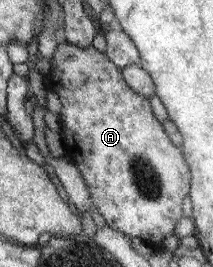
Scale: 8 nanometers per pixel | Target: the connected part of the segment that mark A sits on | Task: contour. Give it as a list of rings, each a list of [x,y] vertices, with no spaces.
[[[64,43],[56,46],[49,61],[52,68],[43,76],[43,86],[57,93],[61,103],[59,134],[64,155],[77,165],[96,211],[108,228],[122,236],[141,239],[147,245],[160,245],[164,238],[173,235],[176,221],[183,216],[182,201],[189,193],[191,177],[180,148],[170,142],[152,115],[148,100],[126,85],[119,69],[104,53],[92,46],[80,48]]]

